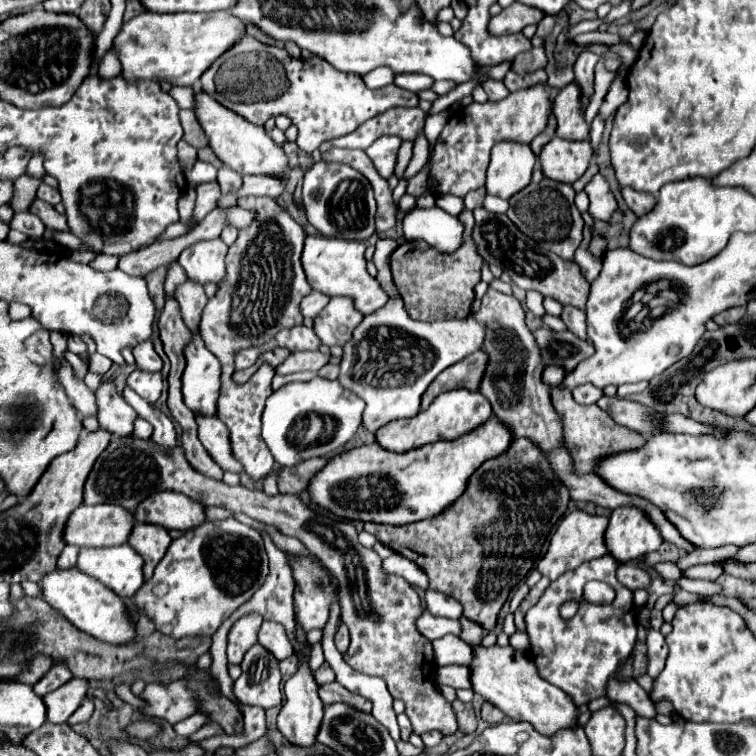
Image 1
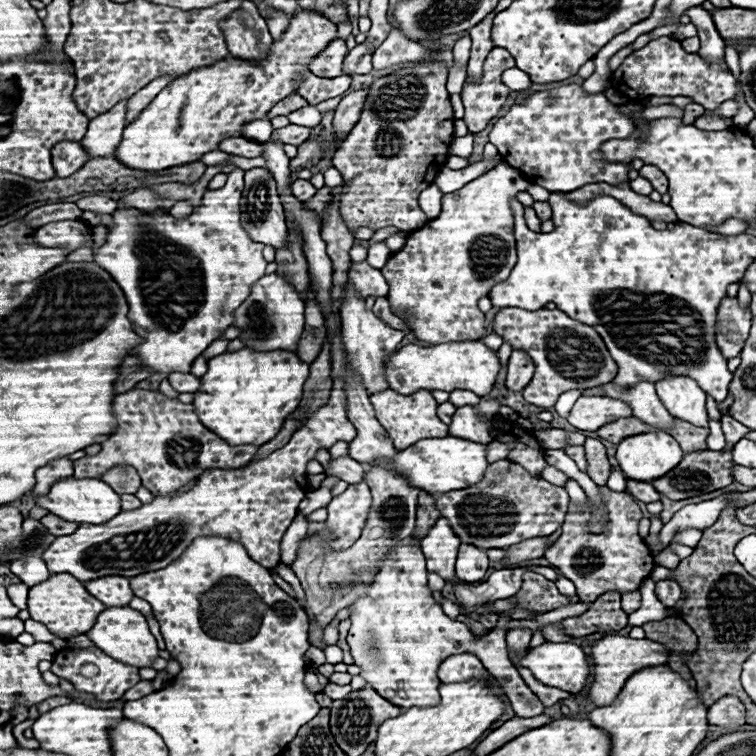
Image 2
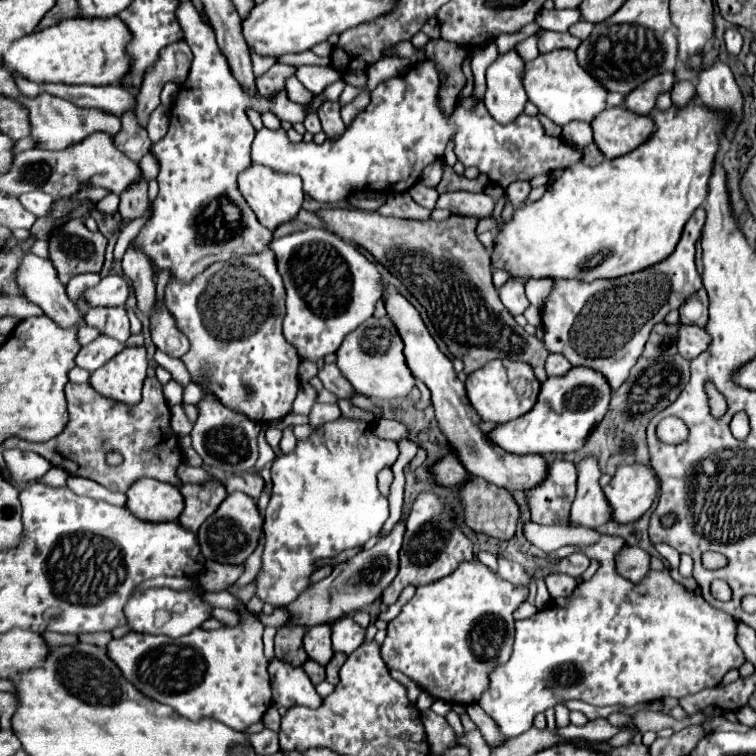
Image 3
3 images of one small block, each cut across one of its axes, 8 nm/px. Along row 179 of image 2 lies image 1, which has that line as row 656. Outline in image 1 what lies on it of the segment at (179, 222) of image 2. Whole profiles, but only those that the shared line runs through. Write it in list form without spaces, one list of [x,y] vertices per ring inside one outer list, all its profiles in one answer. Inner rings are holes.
[[[246,614],[234,622],[228,634],[228,662],[240,664],[248,648],[256,644],[262,618],[258,614]]]

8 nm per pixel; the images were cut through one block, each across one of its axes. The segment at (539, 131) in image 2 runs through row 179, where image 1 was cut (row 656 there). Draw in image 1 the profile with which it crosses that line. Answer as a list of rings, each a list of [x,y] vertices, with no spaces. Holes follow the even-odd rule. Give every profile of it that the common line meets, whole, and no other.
[[[602,556],[582,564],[576,570],[564,572],[554,580],[540,600],[526,612],[526,632],[530,636],[528,656],[538,668],[538,674],[550,684],[562,688],[572,696],[576,706],[590,702],[594,698],[606,696],[608,680],[616,668],[630,656],[636,644],[636,606],[632,600],[632,590],[622,586],[616,578],[618,562],[612,556]],[[590,580],[606,582],[614,588],[616,598],[612,604],[588,604],[582,602],[584,584]],[[566,600],[580,600],[580,610],[572,620],[562,620],[558,606]]]

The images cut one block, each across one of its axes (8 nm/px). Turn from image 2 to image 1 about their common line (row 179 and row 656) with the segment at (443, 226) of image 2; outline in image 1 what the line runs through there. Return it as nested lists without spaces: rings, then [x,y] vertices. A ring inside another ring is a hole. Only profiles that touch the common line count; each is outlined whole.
[[[476,646],[476,660],[472,660],[472,688],[478,692],[484,700],[498,706],[506,716],[512,720],[530,722],[540,734],[554,736],[556,732],[564,728],[576,728],[578,726],[578,708],[572,702],[572,698],[556,688],[554,684],[548,684],[544,678],[538,676],[536,666],[532,666],[532,660],[528,656],[512,646],[490,646],[482,648]]]

